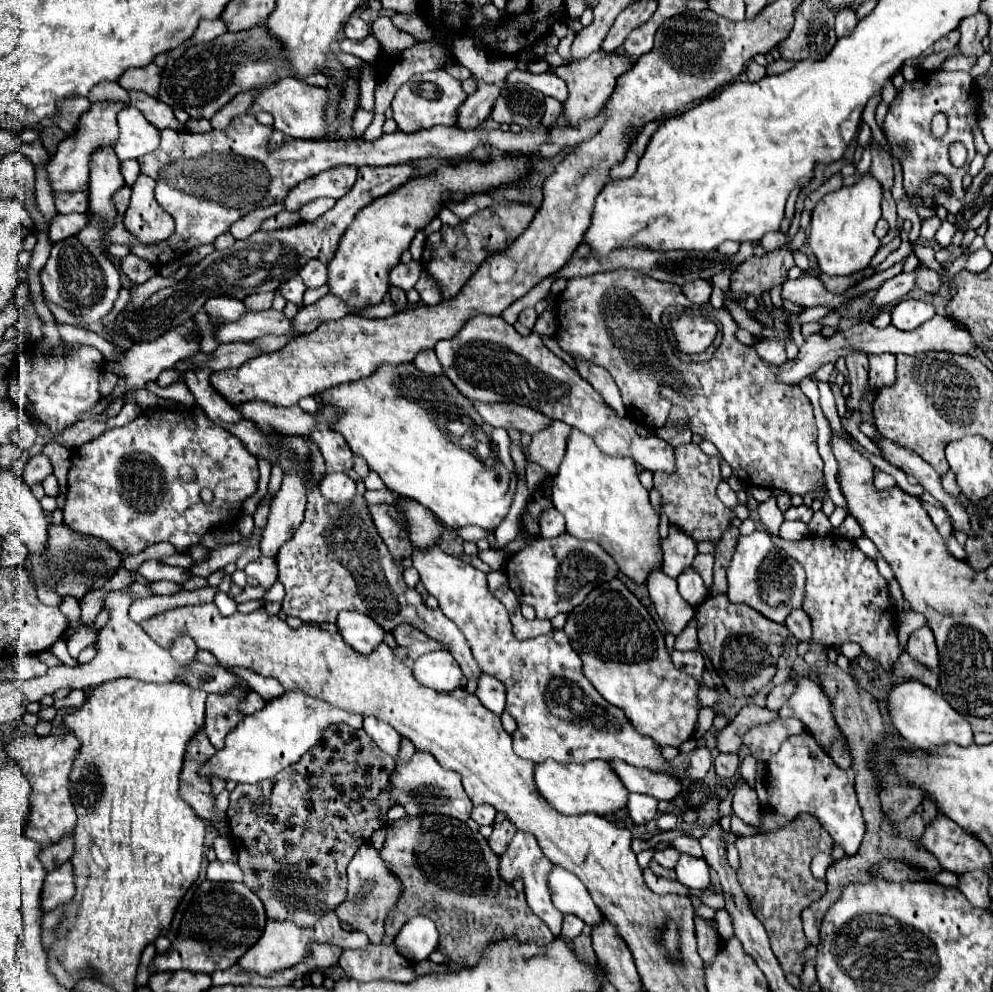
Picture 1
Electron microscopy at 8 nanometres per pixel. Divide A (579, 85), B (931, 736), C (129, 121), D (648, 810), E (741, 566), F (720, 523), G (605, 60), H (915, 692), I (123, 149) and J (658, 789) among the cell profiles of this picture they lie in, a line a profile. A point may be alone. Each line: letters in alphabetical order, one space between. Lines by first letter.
A G
B H
C I
D
E
F
J

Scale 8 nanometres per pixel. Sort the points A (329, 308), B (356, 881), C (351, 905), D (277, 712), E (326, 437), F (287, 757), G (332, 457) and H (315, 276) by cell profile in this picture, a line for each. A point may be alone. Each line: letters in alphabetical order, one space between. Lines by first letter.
A
B C
D F
E G
H

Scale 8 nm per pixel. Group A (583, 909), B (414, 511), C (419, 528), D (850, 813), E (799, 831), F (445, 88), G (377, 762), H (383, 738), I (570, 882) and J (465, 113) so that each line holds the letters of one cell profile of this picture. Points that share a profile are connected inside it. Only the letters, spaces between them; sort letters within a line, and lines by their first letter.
A I
B C
D
E
F
G
H
J

